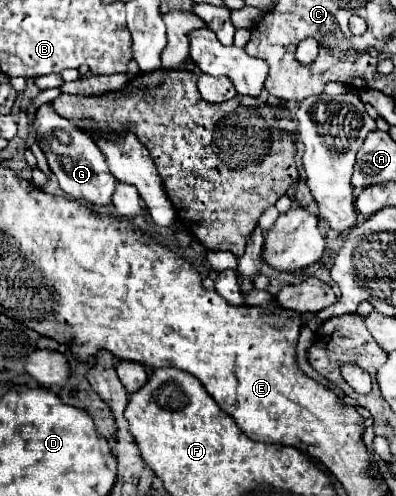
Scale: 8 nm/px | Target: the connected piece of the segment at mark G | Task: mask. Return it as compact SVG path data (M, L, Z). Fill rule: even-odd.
M51 105L39 107L33 119L33 127L37 133L37 145L45 153L47 165L51 173L57 177L59 187L67 195L75 199L83 199L91 205L109 205L117 179L109 173L109 167L105 165L105 157L97 149L93 139L85 131L77 129L71 121L57 115L57 111Z

